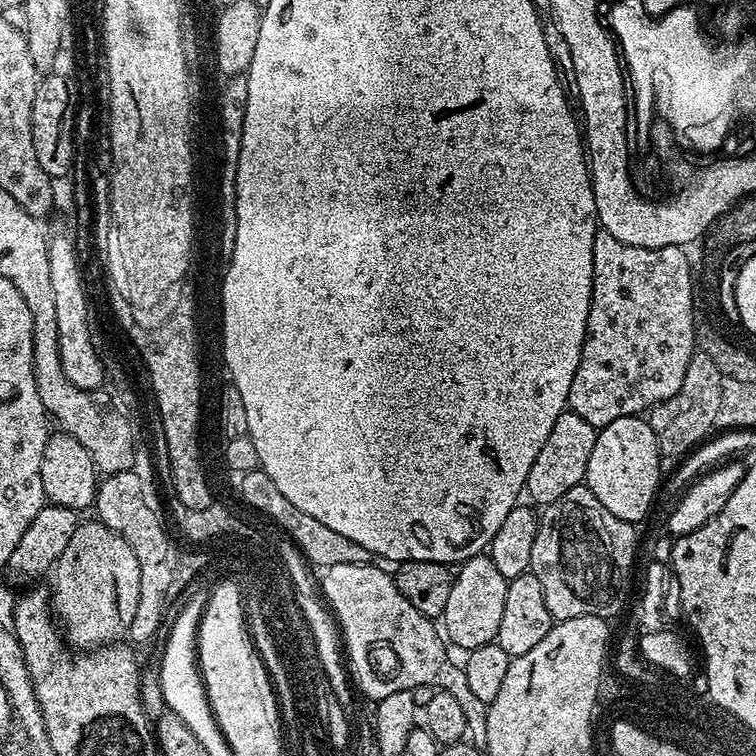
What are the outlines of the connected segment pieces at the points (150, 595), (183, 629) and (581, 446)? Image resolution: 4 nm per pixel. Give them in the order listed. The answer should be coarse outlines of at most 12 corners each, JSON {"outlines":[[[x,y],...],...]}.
{"outlines":[[[134,471],[99,481],[95,519],[130,542],[142,574],[130,636],[166,618],[176,576],[161,506]],[[208,596],[184,604],[163,645],[164,702],[206,750],[232,750],[208,703],[198,629]],[[571,410],[558,414],[526,496],[558,502],[585,483],[597,431]]]}

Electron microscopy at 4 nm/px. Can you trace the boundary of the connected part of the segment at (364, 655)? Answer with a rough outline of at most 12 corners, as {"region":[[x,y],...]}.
{"region":[[375,563],[334,566],[322,596],[359,695],[433,685],[487,749],[488,705],[437,625]]}

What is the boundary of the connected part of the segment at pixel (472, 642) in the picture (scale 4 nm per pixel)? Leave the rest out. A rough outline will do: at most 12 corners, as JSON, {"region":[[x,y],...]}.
{"region":[[491,555],[459,565],[442,632],[463,650],[495,641],[508,580]]}

